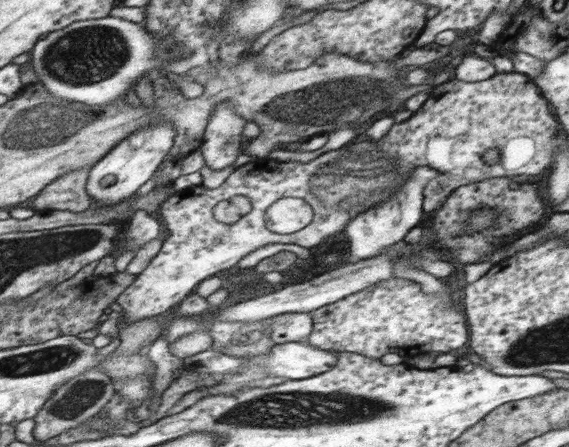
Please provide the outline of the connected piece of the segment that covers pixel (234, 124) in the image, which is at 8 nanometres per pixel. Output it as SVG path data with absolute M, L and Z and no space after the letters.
M227 100L215 106L199 146L205 167L221 170L234 162L241 148L239 142L244 140L242 130L245 122L247 120L232 112Z

